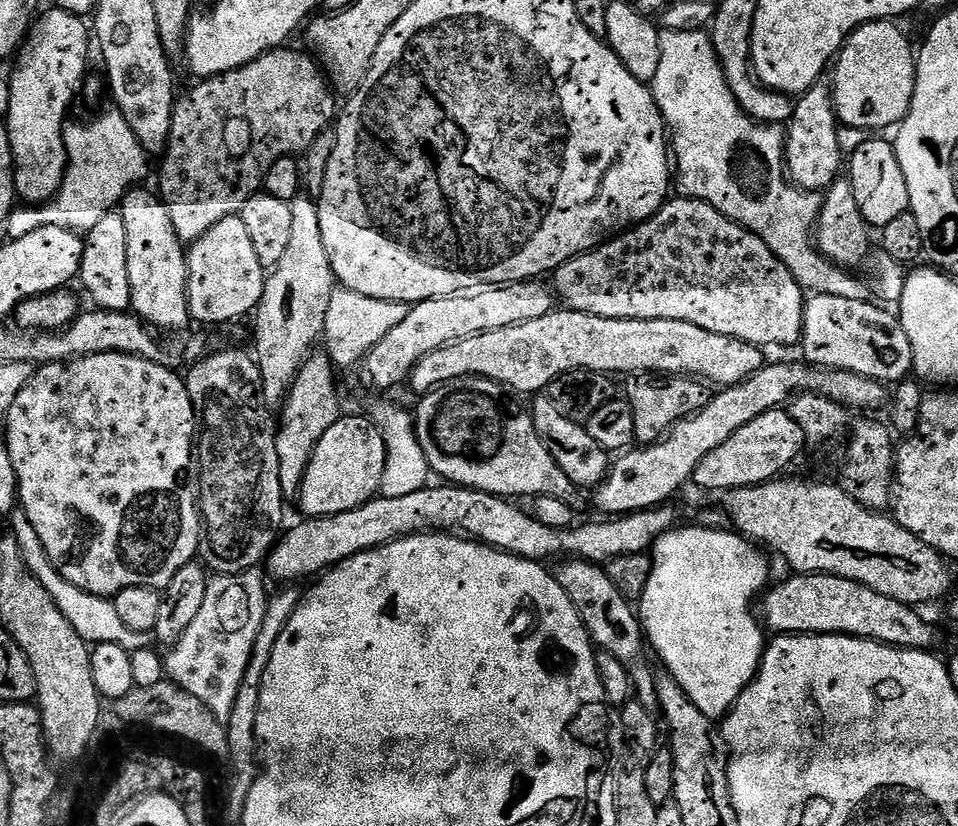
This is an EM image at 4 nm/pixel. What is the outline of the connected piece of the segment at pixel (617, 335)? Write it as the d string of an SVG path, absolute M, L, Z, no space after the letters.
M554 310L542 318L534 318L534 322L479 332L434 350L434 354L426 354L422 362L412 367L410 385L416 394L423 394L452 380L479 378L502 384L513 393L540 394L560 375L570 371L592 371L691 376L709 385L729 388L753 376L766 363L766 357L760 353L763 352L761 345L732 340L724 334L710 334L690 322L618 320L561 311Z

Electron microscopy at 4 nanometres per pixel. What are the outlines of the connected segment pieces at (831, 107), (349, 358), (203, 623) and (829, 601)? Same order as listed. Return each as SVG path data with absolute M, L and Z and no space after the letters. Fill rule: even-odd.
M827 83L815 84L795 101L792 119L786 125L784 141L786 172L795 187L817 194L832 187L841 175L840 163L846 160L838 144L840 127L836 119L836 106L832 102L832 90Z
M337 287L336 293L330 298L330 307L326 309L326 326L322 337L323 347L327 355L332 357L333 365L340 370L352 368L356 363L357 367L367 357L368 351L378 346L378 342L382 342L382 338L386 338L386 334L390 334L390 330L394 330L402 318L406 318L408 309L407 304L366 298L366 294Z
M254 567L237 576L213 575L202 610L166 656L167 679L194 694L222 722L228 721L232 713L270 599L269 589L264 589L265 573L260 571Z
M792 574L789 577L781 584L773 583L763 593L762 620L769 633L860 636L896 648L935 649L935 626L927 624L911 604L903 604L886 594L878 594L878 590L870 590L870 586L841 576Z

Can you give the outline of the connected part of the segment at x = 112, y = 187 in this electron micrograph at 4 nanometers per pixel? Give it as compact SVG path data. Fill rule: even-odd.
M109 108L100 118L88 122L69 123L64 129L64 145L68 160L64 185L51 202L27 209L23 231L62 226L71 232L87 234L105 214L119 205L127 192L143 181L140 179L148 172L149 153L138 143L133 130L115 108Z

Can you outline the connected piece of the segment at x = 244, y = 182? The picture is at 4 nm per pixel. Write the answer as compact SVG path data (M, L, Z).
M281 46L272 49L270 52L263 52L257 60L251 60L249 64L244 64L241 68L223 72L220 76L201 79L185 96L183 93L177 99L172 111L170 138L162 153L164 161L160 164L160 188L158 187L159 195L168 206L170 222L174 222L174 230L178 234L178 238L185 242L202 238L202 234L206 234L206 230L210 230L210 226L214 226L222 218L240 213L244 209L244 203L263 189L266 174L270 170L270 166L274 166L274 162L278 162L278 158L283 156L299 157L307 152L308 147L314 142L314 138L318 138L318 134L322 134L324 129L337 119L338 104L336 108L336 100L338 101L337 93L329 84L328 78L324 75L319 63L311 55L305 54L303 56L302 53L295 52L292 46Z

